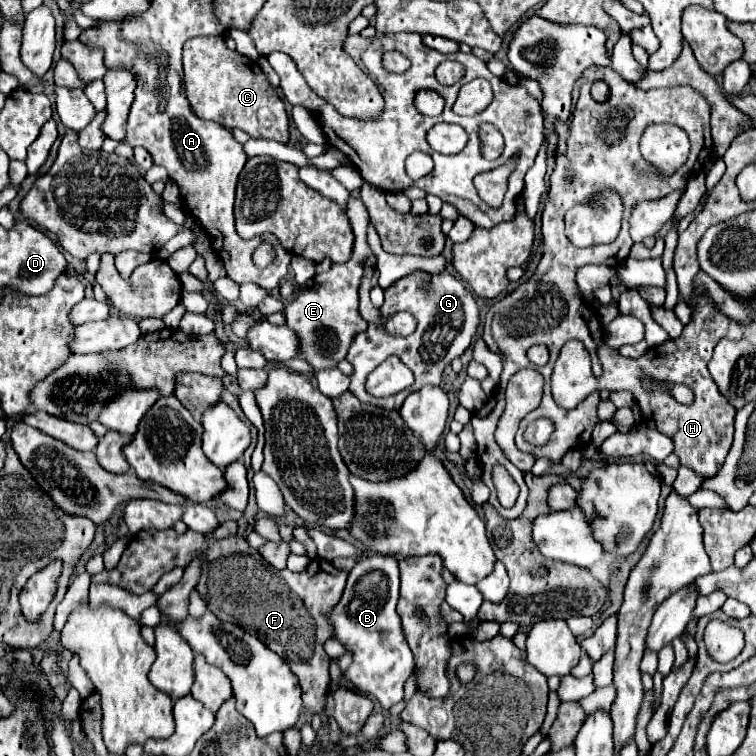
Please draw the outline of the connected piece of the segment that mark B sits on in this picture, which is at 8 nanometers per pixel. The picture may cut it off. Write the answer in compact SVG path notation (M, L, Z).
M366 555L350 571L344 595L332 609L330 619L334 623L334 637L352 651L354 661L344 671L344 677L354 683L362 693L376 697L384 711L404 697L404 681L414 673L414 655L404 639L400 617L396 613L398 603L398 559L392 555Z

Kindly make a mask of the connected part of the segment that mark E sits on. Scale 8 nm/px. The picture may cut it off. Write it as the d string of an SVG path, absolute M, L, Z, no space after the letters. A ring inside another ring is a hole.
M350 197L346 203L346 213L352 223L352 231L356 235L354 241L354 251L350 261L332 265L328 273L314 275L308 279L304 285L300 285L290 303L284 307L284 317L286 325L292 327L300 335L300 343L304 347L304 359L314 367L314 369L334 369L340 361L346 359L348 347L352 343L352 335L360 333L368 323L360 319L356 307L358 307L358 291L356 287L360 285L360 273L364 271L364 259L372 253L366 241L366 227L368 227L368 209L364 207L362 199Z

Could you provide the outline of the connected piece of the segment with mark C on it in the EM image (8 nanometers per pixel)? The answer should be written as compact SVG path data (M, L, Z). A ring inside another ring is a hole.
M222 35L220 37L194 37L184 45L184 87L186 87L188 101L200 119L216 121L228 129L242 129L250 137L256 137L256 139L260 137L260 139L274 139L280 143L288 143L288 117L276 89L268 83L260 65L252 61L250 57L230 51L224 45Z

